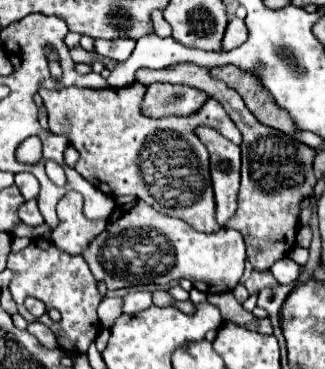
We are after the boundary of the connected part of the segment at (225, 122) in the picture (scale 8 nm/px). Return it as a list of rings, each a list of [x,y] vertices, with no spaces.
[[[131,84],[127,88],[105,88],[105,90],[89,90],[89,88],[63,88],[63,90],[41,90],[39,92],[47,114],[49,114],[49,128],[53,134],[65,136],[75,150],[81,154],[79,162],[75,164],[75,170],[89,180],[93,186],[97,186],[107,196],[121,196],[131,194],[149,206],[153,206],[157,212],[175,216],[191,224],[195,230],[213,234],[221,226],[215,222],[217,216],[217,204],[213,200],[213,186],[209,180],[209,152],[197,138],[195,130],[199,126],[209,126],[217,132],[221,132],[236,145],[241,144],[241,132],[229,118],[229,114],[217,104],[217,100],[207,100],[205,106],[193,114],[193,116],[167,116],[167,118],[145,118],[141,114],[141,98],[145,94],[143,84]]]

